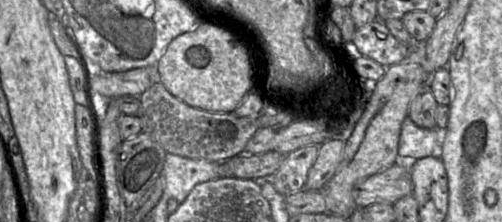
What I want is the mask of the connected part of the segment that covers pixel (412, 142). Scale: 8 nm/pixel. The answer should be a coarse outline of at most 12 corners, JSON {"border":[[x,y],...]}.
{"border":[[406,116],[398,144],[401,162],[440,158],[442,131]]}

